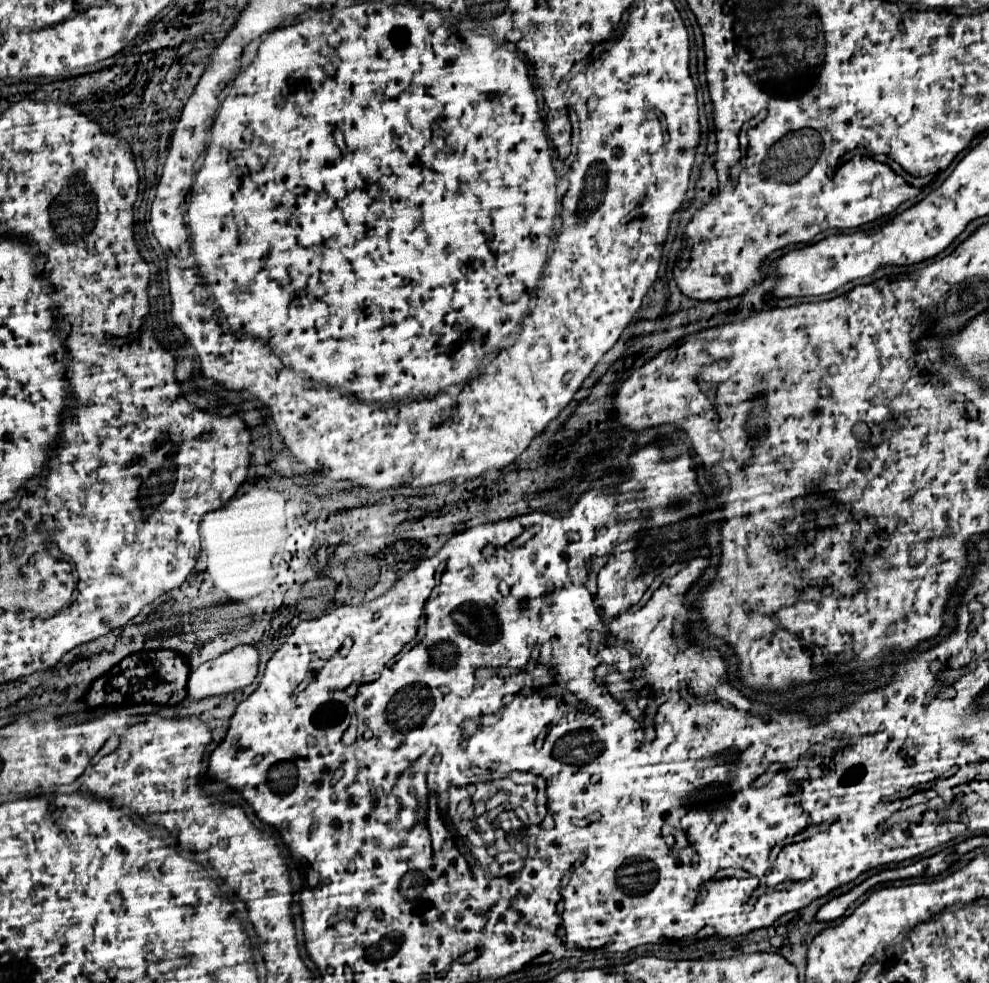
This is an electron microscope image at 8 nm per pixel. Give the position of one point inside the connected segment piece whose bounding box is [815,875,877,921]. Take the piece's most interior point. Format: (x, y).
(836, 907)

